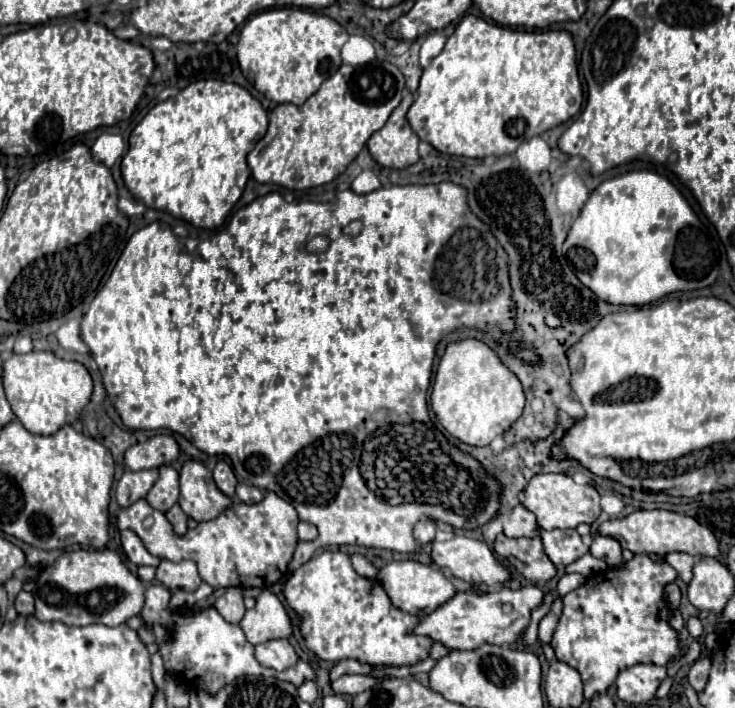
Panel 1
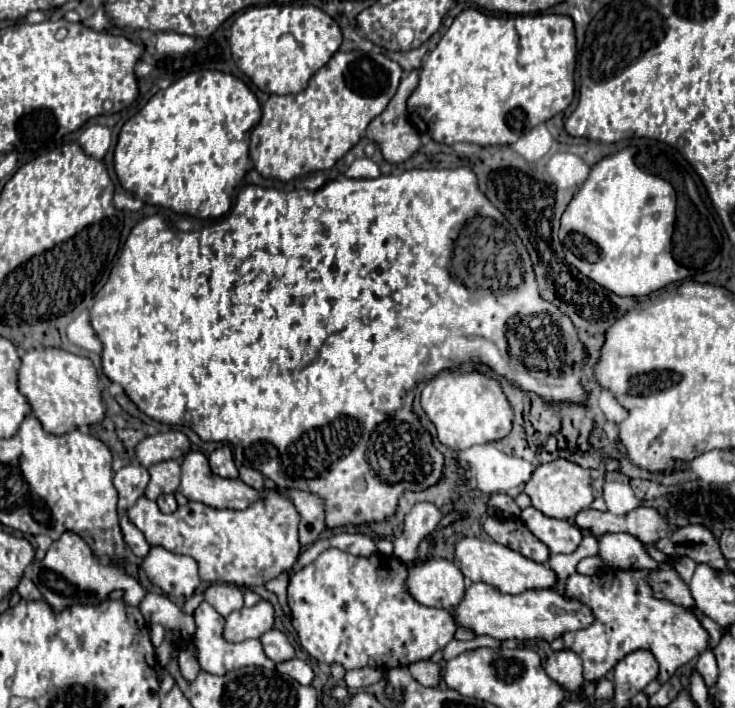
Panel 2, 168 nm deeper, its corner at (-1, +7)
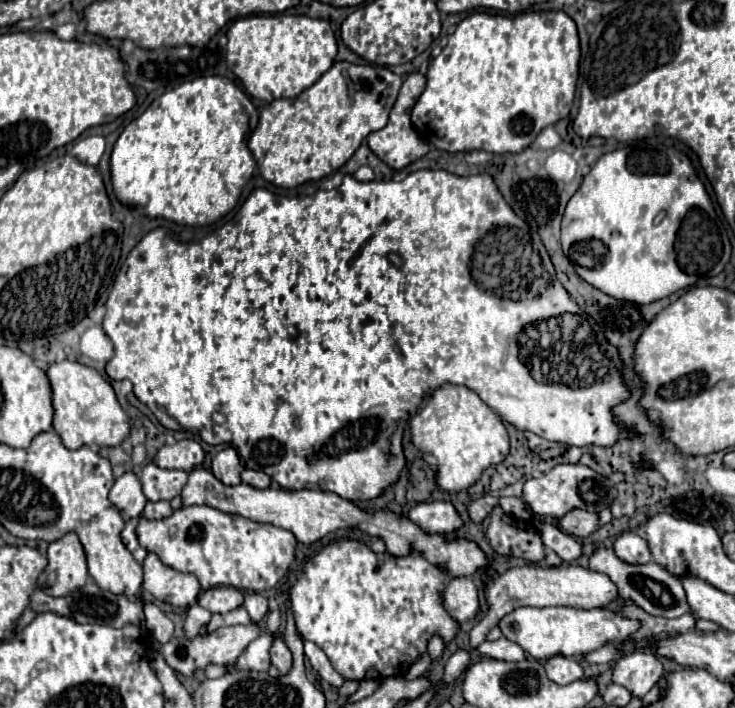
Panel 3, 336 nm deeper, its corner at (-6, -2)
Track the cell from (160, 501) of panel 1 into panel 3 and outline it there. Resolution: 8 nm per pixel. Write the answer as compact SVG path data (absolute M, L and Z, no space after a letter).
M148 463L142 469L142 491L148 501L170 501L172 497L180 495L182 487L186 485L188 473L184 471L170 471L170 469L160 469L154 463Z

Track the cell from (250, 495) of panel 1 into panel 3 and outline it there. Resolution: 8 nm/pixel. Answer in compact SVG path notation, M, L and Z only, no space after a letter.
M244 469L242 471L242 483L248 483L252 487L258 487L258 489L266 489L270 487L270 477L262 471L252 471L252 469Z

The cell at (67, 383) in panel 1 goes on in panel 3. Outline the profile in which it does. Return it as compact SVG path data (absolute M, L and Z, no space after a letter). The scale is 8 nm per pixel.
M62 361L54 363L46 375L52 385L54 429L68 449L78 449L82 445L118 447L128 437L128 415L120 407L110 381L106 381L96 369L86 367L78 361Z

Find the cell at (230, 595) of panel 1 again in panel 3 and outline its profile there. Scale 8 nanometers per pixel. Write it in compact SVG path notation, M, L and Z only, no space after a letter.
M216 587L198 595L198 605L208 609L210 613L222 613L222 615L240 607L242 601L244 595L234 587Z

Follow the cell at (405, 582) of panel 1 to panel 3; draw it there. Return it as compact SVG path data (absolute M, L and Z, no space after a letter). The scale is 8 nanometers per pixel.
M452 577L444 589L444 607L458 621L472 621L480 611L478 589L470 577Z

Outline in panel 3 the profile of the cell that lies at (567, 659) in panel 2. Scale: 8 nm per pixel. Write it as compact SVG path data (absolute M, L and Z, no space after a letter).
M562 655L550 657L550 659L544 663L544 669L546 669L548 679L554 681L554 683L558 683L558 685L568 685L568 683L584 677L582 667L580 667L574 659L562 657Z

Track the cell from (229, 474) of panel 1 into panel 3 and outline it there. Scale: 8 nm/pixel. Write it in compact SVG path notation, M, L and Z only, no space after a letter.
M234 447L222 449L214 459L212 459L212 473L224 483L224 485L238 485L240 483L240 459Z

